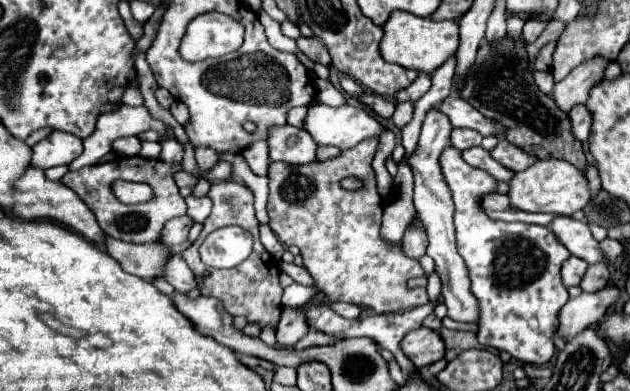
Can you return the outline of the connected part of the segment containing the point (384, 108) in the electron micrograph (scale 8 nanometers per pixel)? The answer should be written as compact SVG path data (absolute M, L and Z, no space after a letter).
M364 91L362 95L358 95L358 101L364 103L364 105L368 105L376 115L380 115L384 119L390 119L392 113L394 113L394 109L396 109L396 105L394 105L392 99L386 99L386 97L380 97L376 93L368 93L368 91Z

